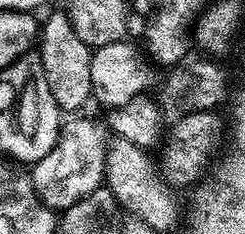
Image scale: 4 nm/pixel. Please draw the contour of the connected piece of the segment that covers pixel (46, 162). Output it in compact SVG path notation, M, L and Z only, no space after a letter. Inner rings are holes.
M71 120L62 125L59 139L43 158L33 164L29 175L39 200L52 210L62 210L81 202L104 183L107 169L107 140L104 129L91 120Z

